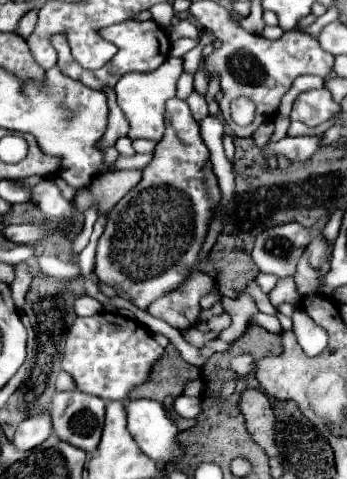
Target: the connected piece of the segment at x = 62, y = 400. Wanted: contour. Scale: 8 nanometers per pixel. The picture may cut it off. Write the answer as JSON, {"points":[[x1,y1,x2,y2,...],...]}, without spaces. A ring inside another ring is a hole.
{"points":[[79,390,69,392,55,392,51,400,51,418,53,418,53,430,63,440,69,442,75,448,81,448,85,452,95,452,101,432,103,432,103,420,105,420,105,400,83,394]]}

